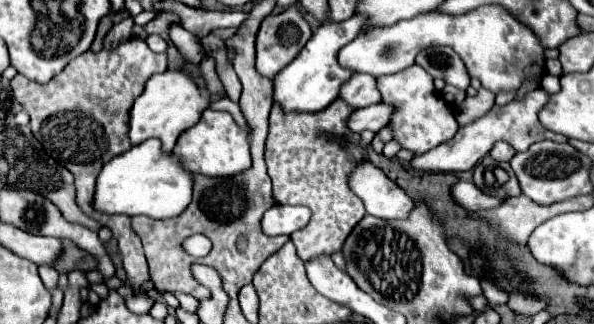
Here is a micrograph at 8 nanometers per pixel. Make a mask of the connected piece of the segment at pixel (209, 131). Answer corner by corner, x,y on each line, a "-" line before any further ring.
205,109
199,123
193,125
177,139
173,153
179,159
183,159
183,165
189,171
209,175
209,177
231,177
251,167
247,131
241,129
227,111

